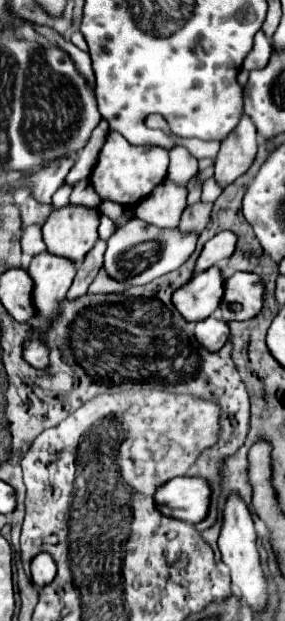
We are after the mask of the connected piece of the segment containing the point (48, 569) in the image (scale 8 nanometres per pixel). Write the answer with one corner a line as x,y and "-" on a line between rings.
39,553
31,561
31,579
37,587
45,587
55,577
55,563
47,553

